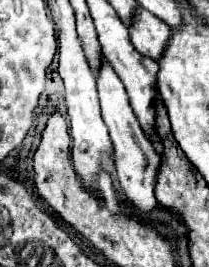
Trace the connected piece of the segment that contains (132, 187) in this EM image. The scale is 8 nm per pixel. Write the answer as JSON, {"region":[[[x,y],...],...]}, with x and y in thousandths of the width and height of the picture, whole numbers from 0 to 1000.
{"region":[[[483,210],[483,255],[464,270],[464,345],[474,345],[474,382],[483,382],[483,434],[522,479],[522,517],[541,539],[541,607],[550,607],[550,644],[560,644],[569,689],[579,689],[598,734],[675,794],[713,794],[751,772],[742,667],[751,667],[751,629],[761,629],[761,577],[732,562],[732,539],[694,517],[675,464],[656,457],[636,404],[617,397],[598,322],[579,322],[579,300],[560,292],[550,262],[522,247],[502,210]]]}

